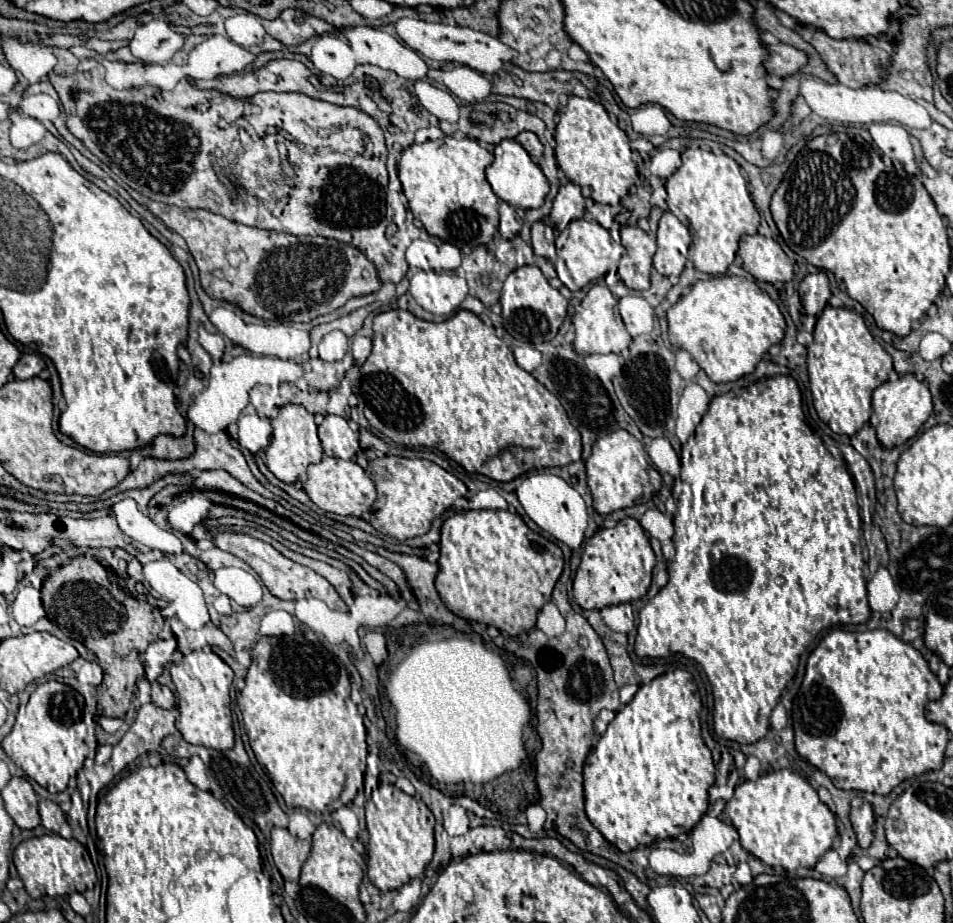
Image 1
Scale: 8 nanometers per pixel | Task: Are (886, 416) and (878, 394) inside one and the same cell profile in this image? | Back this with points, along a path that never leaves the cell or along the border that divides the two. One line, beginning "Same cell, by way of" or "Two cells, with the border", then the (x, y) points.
Same cell, by way of (882, 414)

